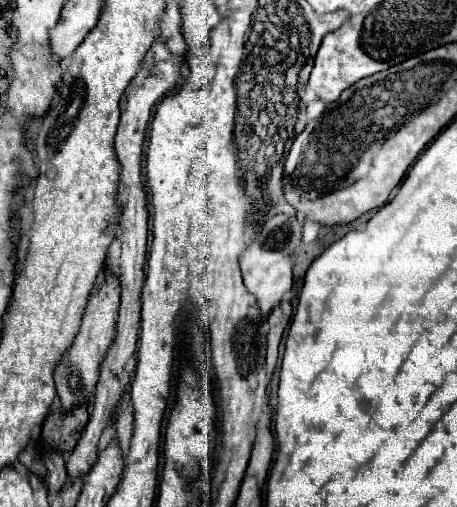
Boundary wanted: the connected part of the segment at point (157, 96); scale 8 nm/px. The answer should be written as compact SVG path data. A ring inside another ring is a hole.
M159 39L153 43L149 49L149 55L143 63L143 69L137 73L137 77L129 83L121 97L121 123L115 135L115 151L121 163L121 181L119 181L119 207L121 207L121 243L123 243L123 253L121 253L121 271L119 271L119 283L121 283L121 307L119 307L119 321L117 321L117 339L111 345L107 359L101 365L101 379L97 383L97 393L95 393L95 407L89 417L89 423L73 449L71 457L67 459L65 467L69 473L69 479L85 477L91 467L95 465L97 459L97 445L103 429L113 417L113 411L117 403L121 401L123 387L119 383L121 373L125 371L127 361L135 355L137 351L137 339L139 339L139 323L141 323L141 289L143 289L143 265L145 265L145 245L147 245L147 193L143 185L143 173L141 173L141 153L143 153L143 143L147 135L147 127L151 121L151 109L155 107L157 101L165 97L167 91L175 89L181 81L181 71L185 63L179 63L175 55L169 53L167 45L161 43Z

